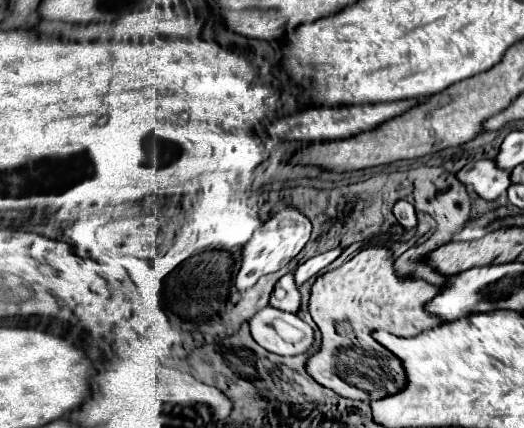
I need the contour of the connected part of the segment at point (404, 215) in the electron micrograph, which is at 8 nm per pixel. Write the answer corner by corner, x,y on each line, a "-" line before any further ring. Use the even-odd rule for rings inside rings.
397,201
393,207
393,213
405,229
413,229
417,225
417,211
409,201

